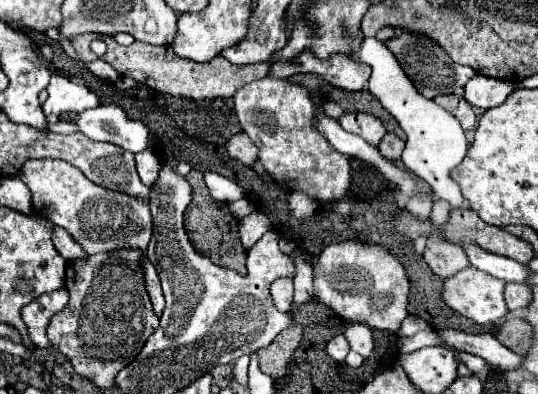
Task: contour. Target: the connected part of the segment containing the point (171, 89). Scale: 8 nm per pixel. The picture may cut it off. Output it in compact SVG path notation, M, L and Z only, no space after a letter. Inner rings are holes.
M81 34L73 38L73 48L81 62L89 64L97 60L97 54L91 50L93 40L103 40L107 44L107 54L103 60L111 64L121 76L129 76L137 80L139 84L149 86L151 90L165 92L171 96L183 96L183 98L193 98L193 100L203 100L203 98L229 98L233 96L241 86L261 80L269 74L269 64L249 64L249 66L235 66L223 56L217 56L211 64L191 64L191 60L179 60L175 56L171 46L153 46L145 42L133 42L131 46L119 46L111 36L99 36L99 34Z

